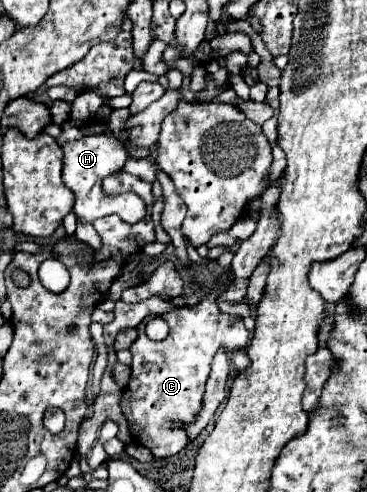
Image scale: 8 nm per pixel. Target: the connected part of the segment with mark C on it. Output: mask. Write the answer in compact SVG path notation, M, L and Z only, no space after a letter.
M211 293L193 307L175 307L171 313L161 315L169 325L169 335L163 341L151 341L145 329L137 329L137 339L131 345L131 379L123 389L121 411L131 435L157 459L171 457L189 443L187 431L173 427L173 423L183 421L189 425L197 421L215 353L219 349L233 353L245 349L249 343L249 331L241 317L221 313L215 299L217 295Z

